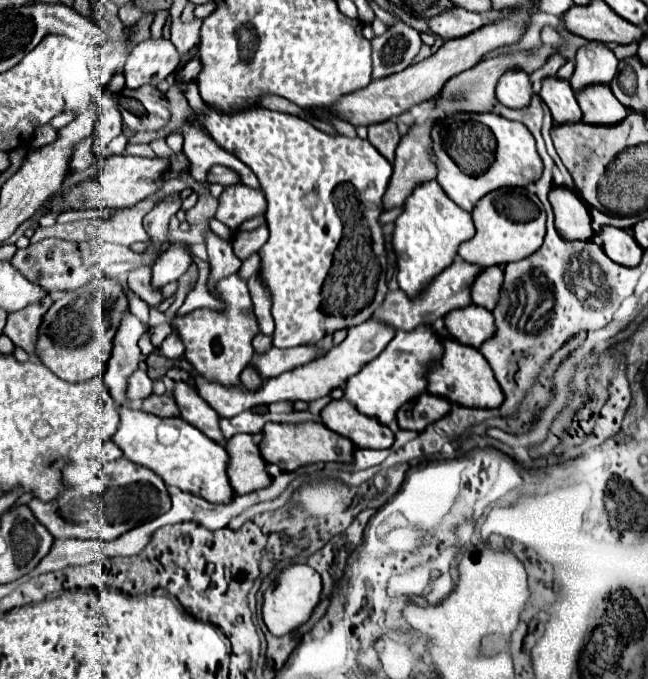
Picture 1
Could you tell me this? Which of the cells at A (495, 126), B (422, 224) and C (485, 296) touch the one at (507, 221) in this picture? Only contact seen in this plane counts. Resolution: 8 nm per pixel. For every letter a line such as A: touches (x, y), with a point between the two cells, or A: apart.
A: touches (497, 189)
B: touches (471, 237)
C: touches (490, 265)

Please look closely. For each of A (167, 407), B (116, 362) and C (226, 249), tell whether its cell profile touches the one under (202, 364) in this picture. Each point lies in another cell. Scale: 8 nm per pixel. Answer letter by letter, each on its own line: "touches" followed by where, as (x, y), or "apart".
A: apart
B: apart
C: touches (221, 279)

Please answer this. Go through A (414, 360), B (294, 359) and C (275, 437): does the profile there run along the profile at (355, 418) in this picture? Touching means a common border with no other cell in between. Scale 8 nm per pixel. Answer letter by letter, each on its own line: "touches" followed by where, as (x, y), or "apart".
A: touches (368, 415)
B: apart
C: touches (339, 434)

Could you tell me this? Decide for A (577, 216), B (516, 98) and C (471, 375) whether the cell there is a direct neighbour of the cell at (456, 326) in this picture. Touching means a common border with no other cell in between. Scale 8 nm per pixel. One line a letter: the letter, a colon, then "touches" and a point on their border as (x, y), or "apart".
A: apart
B: apart
C: touches (465, 344)

